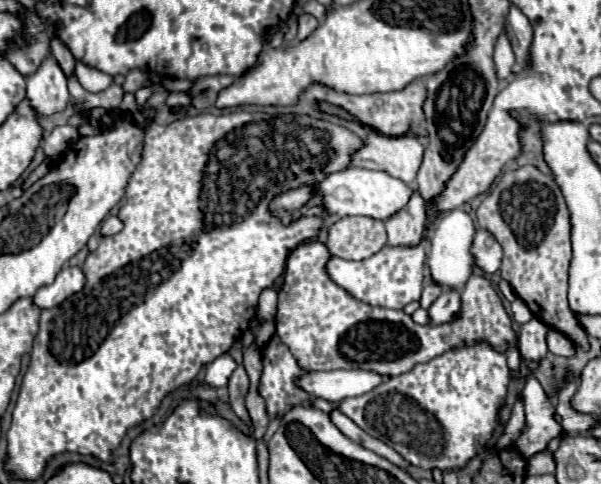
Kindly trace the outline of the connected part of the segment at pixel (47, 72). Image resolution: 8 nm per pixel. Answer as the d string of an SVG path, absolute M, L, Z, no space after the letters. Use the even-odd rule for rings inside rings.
M45 57L39 69L27 77L27 99L39 109L39 115L63 111L71 101L67 77L53 57Z

